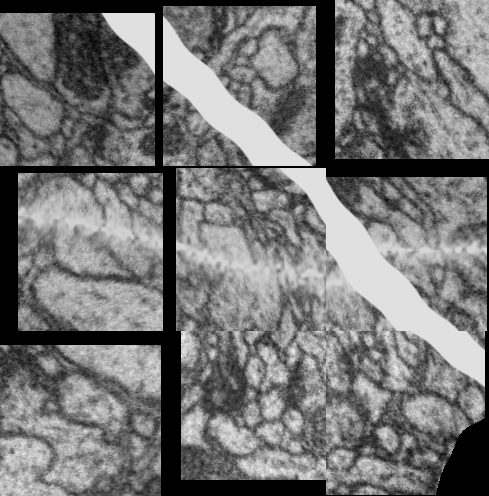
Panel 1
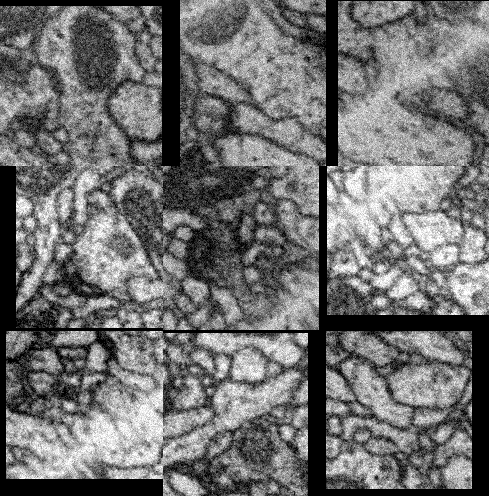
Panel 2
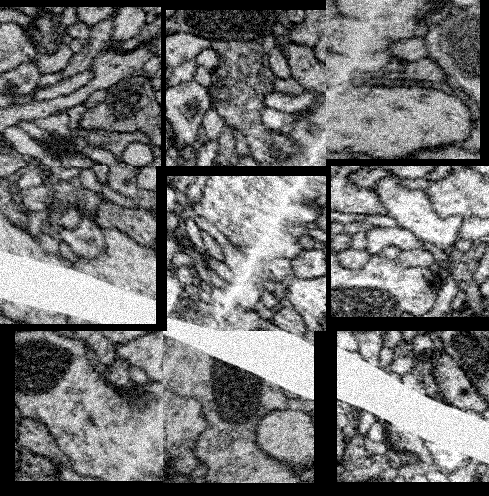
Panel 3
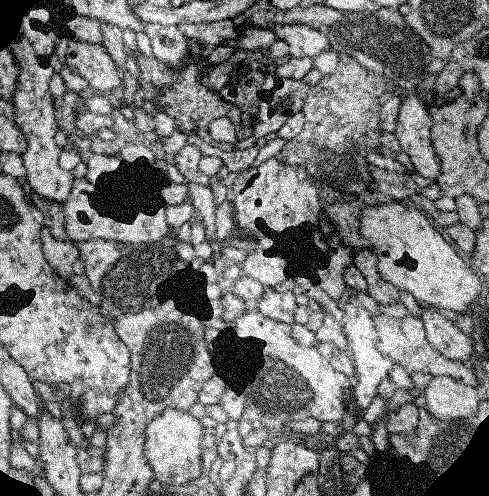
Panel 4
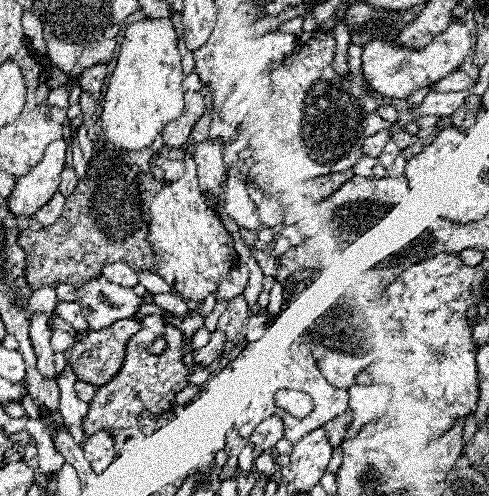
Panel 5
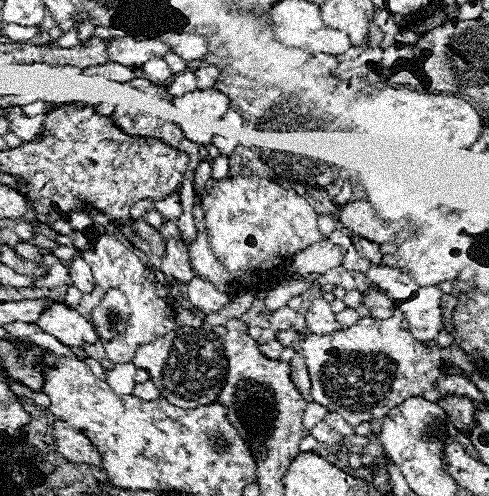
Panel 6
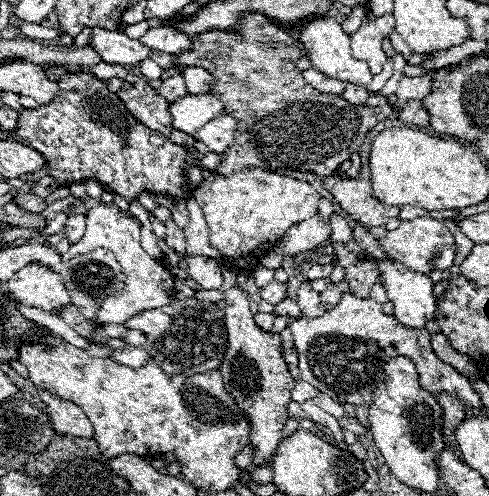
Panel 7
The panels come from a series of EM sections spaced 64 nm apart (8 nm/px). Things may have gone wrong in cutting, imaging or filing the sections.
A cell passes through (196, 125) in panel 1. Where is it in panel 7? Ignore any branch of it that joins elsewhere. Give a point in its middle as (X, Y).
(330, 406)

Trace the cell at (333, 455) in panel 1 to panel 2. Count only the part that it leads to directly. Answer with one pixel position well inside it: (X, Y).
(220, 445)

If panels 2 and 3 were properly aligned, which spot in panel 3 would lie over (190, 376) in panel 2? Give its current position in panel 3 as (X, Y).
(64, 47)

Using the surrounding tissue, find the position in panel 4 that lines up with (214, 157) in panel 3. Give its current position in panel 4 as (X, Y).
(277, 150)

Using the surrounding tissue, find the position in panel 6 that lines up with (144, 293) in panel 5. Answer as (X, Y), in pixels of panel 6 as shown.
(208, 155)

